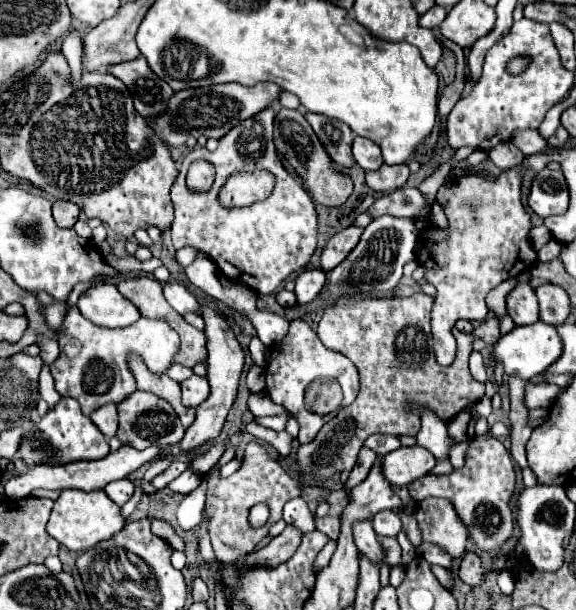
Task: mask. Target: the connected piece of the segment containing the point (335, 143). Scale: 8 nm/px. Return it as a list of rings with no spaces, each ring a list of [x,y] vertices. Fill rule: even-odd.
[[[305,114],[305,118],[313,126],[331,162],[351,168],[355,164],[355,158],[351,154],[351,144],[355,138],[353,130],[349,130],[349,126],[345,126],[343,122],[333,122],[331,118],[325,118],[321,114]]]

